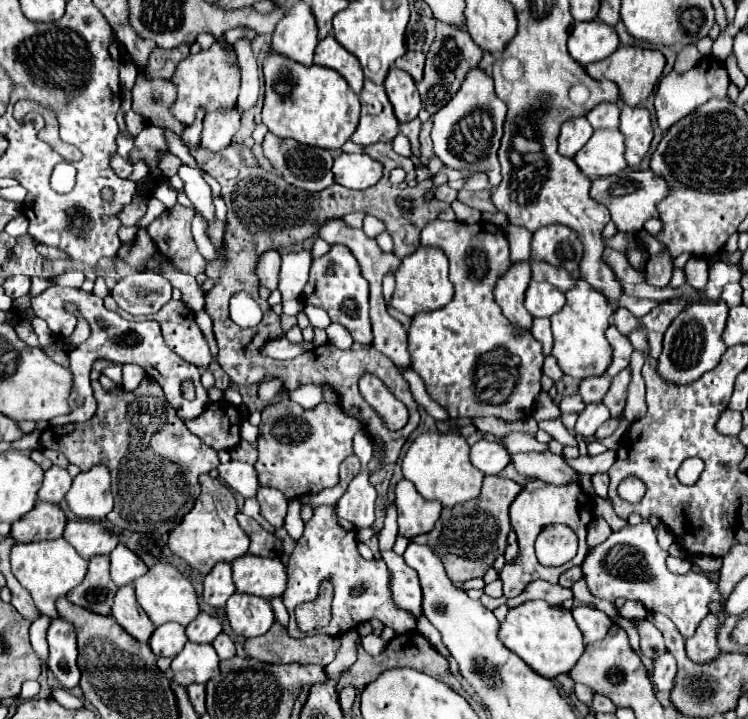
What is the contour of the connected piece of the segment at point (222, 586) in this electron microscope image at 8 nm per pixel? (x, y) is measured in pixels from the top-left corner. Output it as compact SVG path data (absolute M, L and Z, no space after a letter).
M218 563L204 579L204 601L214 607L224 607L234 591L230 563Z

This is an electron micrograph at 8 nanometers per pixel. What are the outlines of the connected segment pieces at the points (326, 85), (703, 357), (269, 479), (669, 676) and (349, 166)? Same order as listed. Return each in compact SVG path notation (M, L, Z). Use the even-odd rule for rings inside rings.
M270 51L264 59L264 81L266 99L262 107L262 123L276 137L334 151L340 149L356 131L360 101L338 71L320 65L306 67Z
M702 301L686 307L668 327L664 335L664 349L658 361L658 373L672 383L692 383L706 371L714 369L726 351L722 331L728 317L728 305L724 301Z
M282 399L262 411L258 429L258 461L254 467L260 485L282 491L286 499L296 499L338 483L338 467L344 457L352 455L352 437L360 431L360 423L344 417L332 403L320 403L316 409L306 411L298 403Z
M664 653L664 657L660 657L660 661L654 661L654 683L662 693L670 693L674 687L674 677L676 677L676 661L670 653Z
M340 153L332 173L334 181L348 189L368 189L382 177L382 165L366 153Z

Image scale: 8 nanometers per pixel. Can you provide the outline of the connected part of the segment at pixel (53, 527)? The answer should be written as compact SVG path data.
M38 501L32 511L28 511L24 517L20 517L16 523L12 523L12 537L18 543L30 543L30 541L44 541L44 539L58 539L62 537L66 527L66 515L64 511L54 503L42 503Z

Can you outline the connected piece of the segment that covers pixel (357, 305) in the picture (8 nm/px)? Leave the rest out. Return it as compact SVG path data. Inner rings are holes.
M334 245L326 257L312 261L310 279L304 287L302 301L324 309L334 323L340 323L350 331L354 341L362 345L372 345L372 327L368 315L368 281L360 275L358 261L344 245ZM328 265L332 265L332 275L328 275Z

